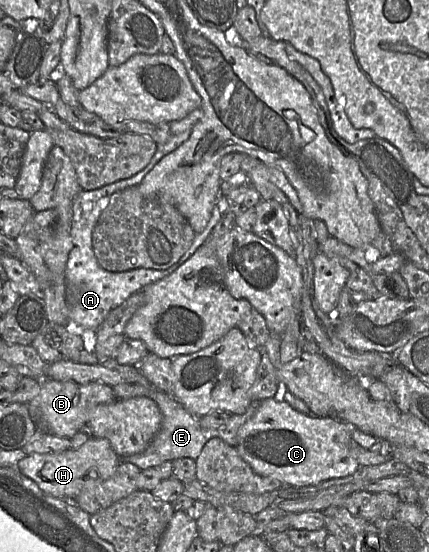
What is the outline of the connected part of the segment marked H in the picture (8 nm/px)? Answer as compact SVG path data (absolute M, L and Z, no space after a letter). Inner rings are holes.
M91 437L77 448L53 454L28 454L20 460L19 469L52 496L75 499L87 485L93 485L93 483L110 478L120 465L120 459L108 440Z

